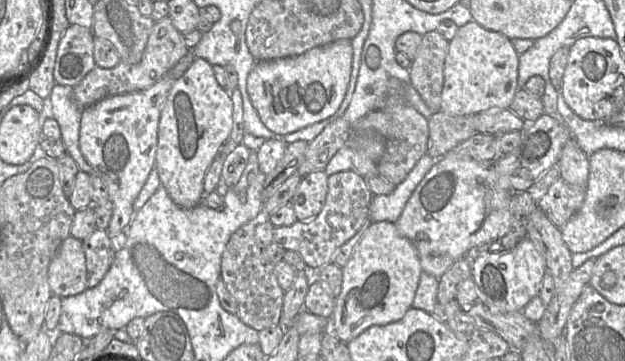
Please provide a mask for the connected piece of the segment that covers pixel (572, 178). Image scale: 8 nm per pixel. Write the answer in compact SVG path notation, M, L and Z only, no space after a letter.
M573 138L563 147L557 166L565 182L586 188L590 172L589 156Z

